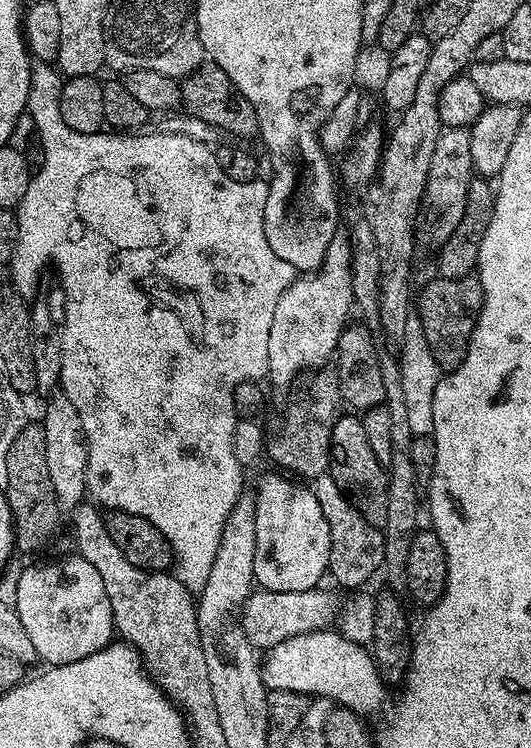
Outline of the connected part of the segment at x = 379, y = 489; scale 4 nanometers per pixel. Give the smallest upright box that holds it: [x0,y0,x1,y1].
[327,414,389,529]

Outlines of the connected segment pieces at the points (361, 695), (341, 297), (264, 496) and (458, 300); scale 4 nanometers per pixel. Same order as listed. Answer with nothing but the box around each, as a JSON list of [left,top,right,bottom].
[[262,630,388,718],[267,234,354,384],[254,475,330,592],[421,275,484,370]]

